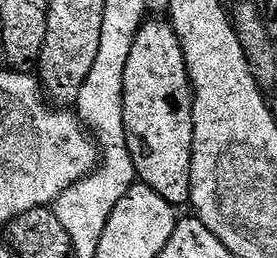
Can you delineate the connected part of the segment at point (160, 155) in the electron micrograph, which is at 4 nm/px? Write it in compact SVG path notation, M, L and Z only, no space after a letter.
M148 19L136 32L130 47L130 59L126 59L124 72L124 126L126 143L134 159L136 176L143 184L149 185L162 199L177 207L189 204L190 163L194 143L194 115L192 114L192 83L188 79L188 68L184 63L184 52L178 35L171 24L164 19Z

